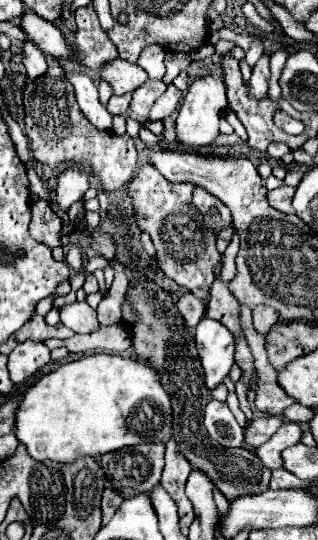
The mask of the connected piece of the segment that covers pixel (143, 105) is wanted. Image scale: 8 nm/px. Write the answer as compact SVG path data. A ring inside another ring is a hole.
M148 80L148 84L144 84L136 92L132 92L132 104L130 104L132 112L140 120L146 120L150 116L152 104L164 94L164 90L166 90L164 80Z

